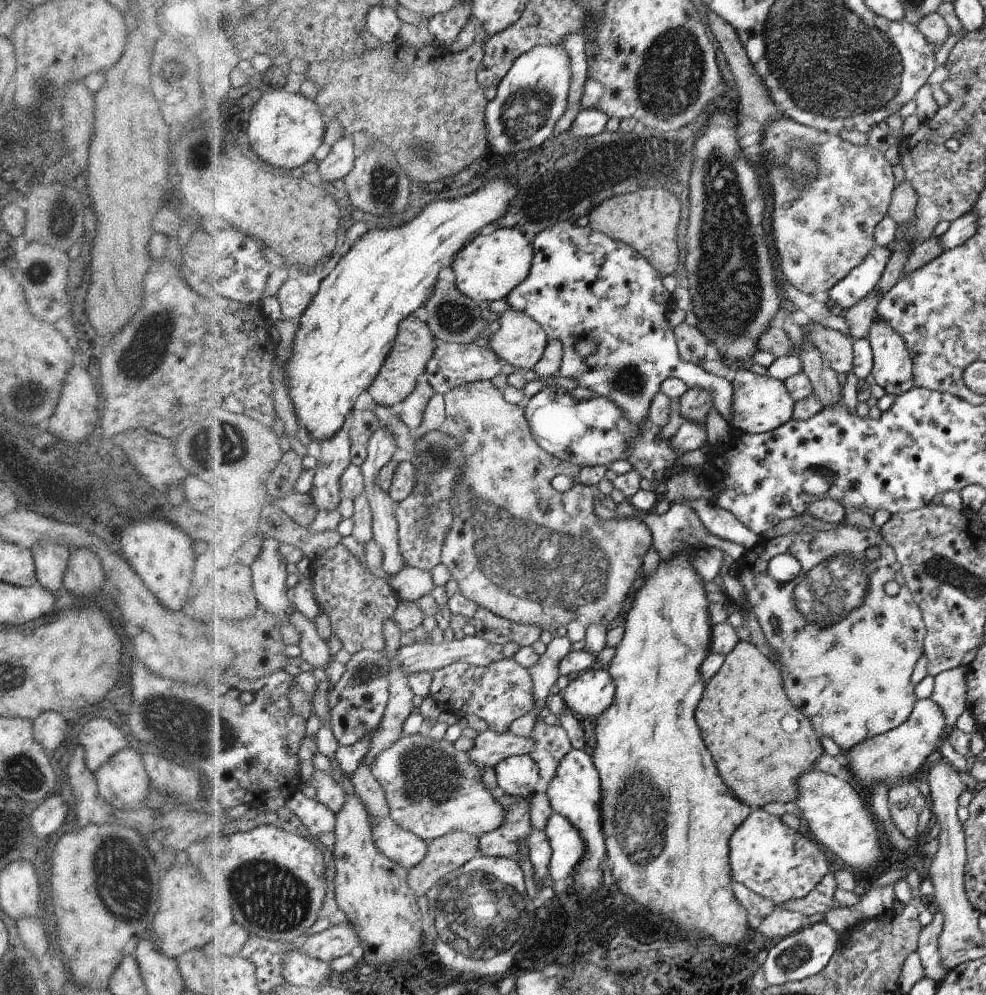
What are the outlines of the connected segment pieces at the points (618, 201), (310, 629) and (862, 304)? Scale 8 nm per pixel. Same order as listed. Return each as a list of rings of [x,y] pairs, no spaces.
[[[637,190],[622,196],[611,198],[592,210],[588,216],[589,227],[617,241],[623,241],[637,249],[639,253],[662,276],[673,275],[678,268],[678,224],[680,224],[680,202],[674,194],[662,190]]]
[[[292,602],[292,612],[287,614],[288,623],[297,626],[302,633],[301,648],[302,658],[310,662],[313,666],[321,666],[325,668],[326,664],[332,658],[332,650],[330,644],[325,638],[320,636],[318,626],[312,622],[309,616],[305,616],[301,610],[298,610]]]
[[[874,288],[872,293],[860,299],[853,307],[847,310],[848,312],[845,316],[846,324],[848,324],[850,337],[854,341],[869,337],[871,324],[877,316],[876,307],[879,300],[880,298],[877,296]]]

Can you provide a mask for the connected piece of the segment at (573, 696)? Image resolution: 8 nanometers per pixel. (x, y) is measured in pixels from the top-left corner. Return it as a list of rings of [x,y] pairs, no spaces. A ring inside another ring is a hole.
[[[590,668],[561,692],[570,712],[580,719],[604,714],[616,698],[616,684],[608,670]]]

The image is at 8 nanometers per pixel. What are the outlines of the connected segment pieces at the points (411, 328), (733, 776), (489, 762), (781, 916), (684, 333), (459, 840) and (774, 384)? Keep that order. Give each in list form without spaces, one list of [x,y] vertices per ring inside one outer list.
[[[410,316],[401,322],[401,331],[396,344],[392,348],[381,375],[369,390],[374,402],[391,407],[398,402],[404,402],[418,388],[420,376],[428,372],[429,362],[437,353],[436,338],[437,336],[427,321]]]
[[[740,640],[725,656],[720,670],[706,683],[701,698],[702,708],[698,708],[702,736],[708,740],[726,740],[706,742],[710,752],[714,752],[714,760],[718,760],[718,768],[722,768],[721,779],[726,780],[735,797],[754,808],[762,808],[768,803],[794,803],[797,799],[797,780],[814,769],[813,764],[823,751],[809,716],[790,700],[788,692],[784,692],[783,674],[774,663],[753,643]]]
[[[488,728],[488,730],[478,733],[473,740],[473,747],[466,752],[473,763],[483,772],[485,768],[496,767],[505,758],[528,755],[537,745],[536,736],[519,737],[510,730],[497,733]]]
[[[780,906],[764,917],[756,929],[762,936],[769,939],[781,939],[795,933],[806,925],[806,918],[796,911],[787,911]]]
[[[685,322],[676,328],[681,359],[687,363],[702,366],[708,352],[706,348],[710,343],[707,336],[697,326],[690,326]]]
[[[456,831],[430,842],[426,858],[410,870],[409,881],[418,896],[428,896],[442,879],[480,852],[480,838]]]
[[[738,368],[734,378],[730,378],[734,389],[733,415],[731,425],[744,433],[757,435],[773,431],[793,419],[793,410],[796,406],[790,396],[788,386],[781,380],[768,374],[758,375],[744,368]]]

